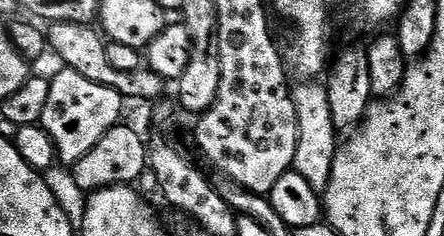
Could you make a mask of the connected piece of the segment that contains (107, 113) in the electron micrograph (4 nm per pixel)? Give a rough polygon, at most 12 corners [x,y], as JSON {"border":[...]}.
{"border":[[63,67],[40,127],[77,164],[119,127],[124,97]]}

